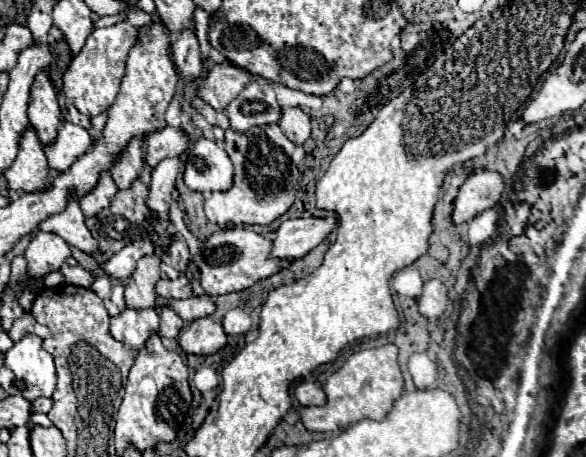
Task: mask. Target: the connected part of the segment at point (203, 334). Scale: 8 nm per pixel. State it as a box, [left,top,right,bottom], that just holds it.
[179,316,227,356]

